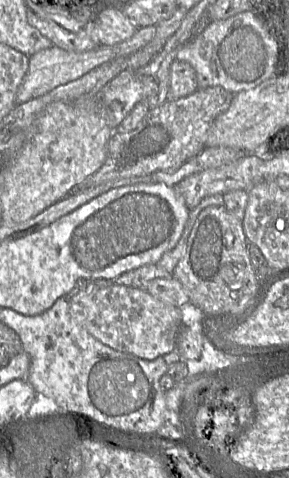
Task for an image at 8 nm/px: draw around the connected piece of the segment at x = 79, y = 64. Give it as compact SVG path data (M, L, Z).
M154 25L138 28L129 39L114 45L102 45L85 52L64 50L57 46L41 50L29 56L29 67L16 93L16 103L23 104L31 99L47 94L53 89L79 79L80 76L89 72L101 64L119 57L126 57L139 51L149 44L156 34Z

